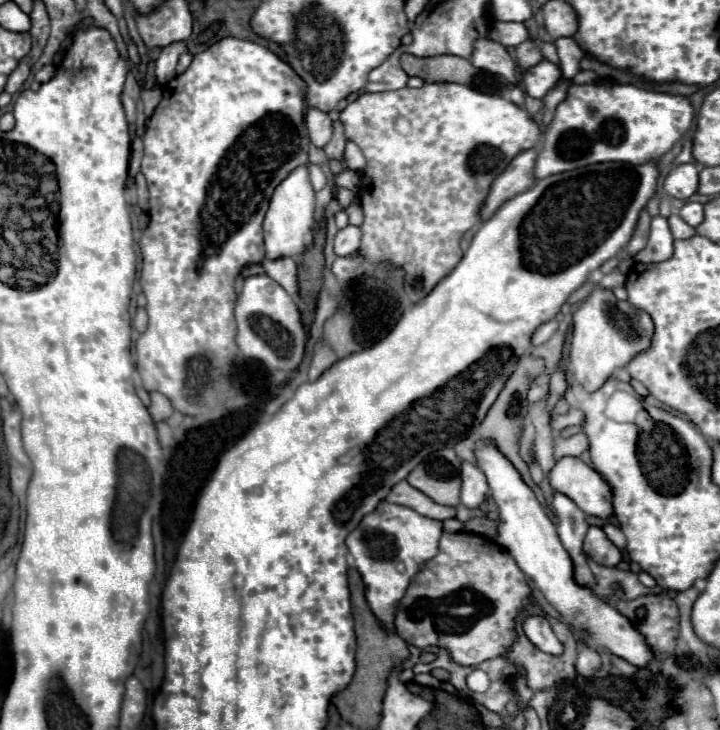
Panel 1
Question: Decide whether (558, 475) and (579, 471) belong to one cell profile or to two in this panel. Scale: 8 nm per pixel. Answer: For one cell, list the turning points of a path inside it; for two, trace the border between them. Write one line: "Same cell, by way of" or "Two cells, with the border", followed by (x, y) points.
Same cell, by way of (569, 474)

